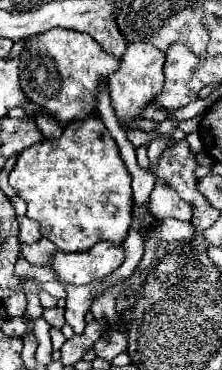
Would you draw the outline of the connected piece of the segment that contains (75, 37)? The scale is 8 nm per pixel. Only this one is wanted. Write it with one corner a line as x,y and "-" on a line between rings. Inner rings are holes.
50,29
24,39
20,53
20,87
24,95
52,113
58,121
84,119
96,109
96,87
108,79
120,65
90,35
72,29

